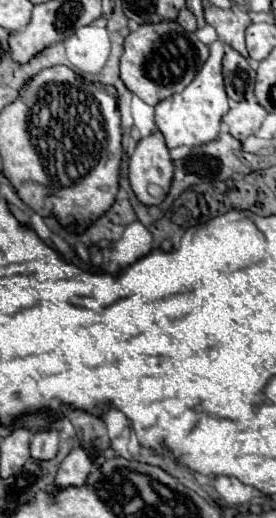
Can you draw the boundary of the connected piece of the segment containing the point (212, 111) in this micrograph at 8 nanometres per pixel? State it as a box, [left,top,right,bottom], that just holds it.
[156,40,228,148]

